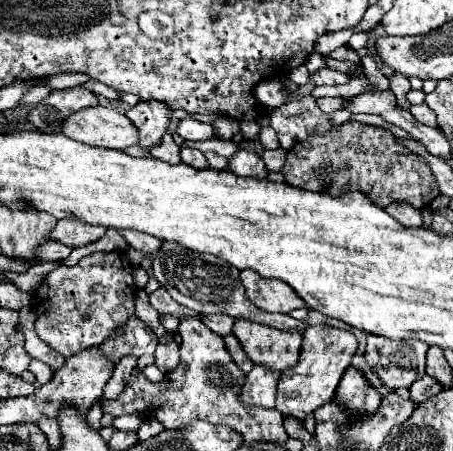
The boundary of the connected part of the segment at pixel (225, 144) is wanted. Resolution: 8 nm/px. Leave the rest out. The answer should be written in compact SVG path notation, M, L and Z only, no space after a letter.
M217 138L200 142L186 142L184 146L194 146L194 148L199 149L203 153L213 151L227 159L236 153L240 148L240 146L232 140L226 141Z

